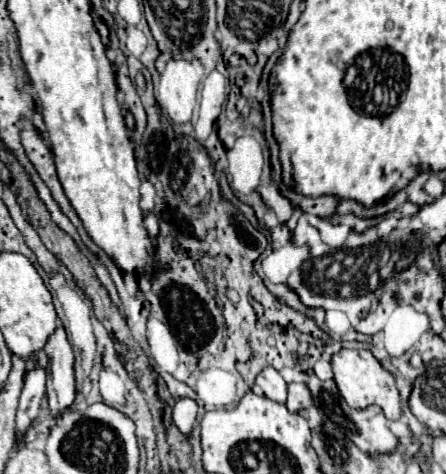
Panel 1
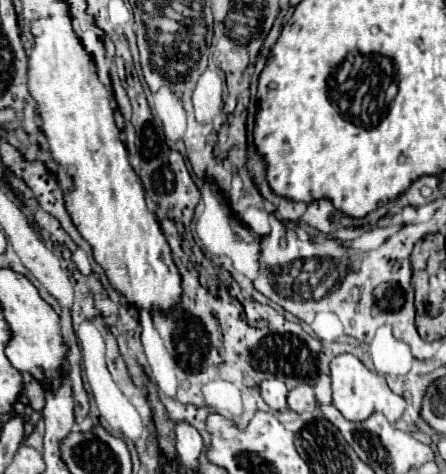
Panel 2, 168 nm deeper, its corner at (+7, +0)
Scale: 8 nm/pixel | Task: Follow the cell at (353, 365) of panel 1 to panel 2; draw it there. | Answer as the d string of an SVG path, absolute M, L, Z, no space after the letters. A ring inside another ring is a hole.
M339 354L331 360L331 382L333 382L333 404L347 420L361 422L369 418L373 412L381 412L393 424L401 418L405 410L405 400L391 392L385 378L367 370L365 364L353 354Z

